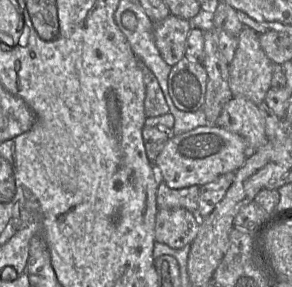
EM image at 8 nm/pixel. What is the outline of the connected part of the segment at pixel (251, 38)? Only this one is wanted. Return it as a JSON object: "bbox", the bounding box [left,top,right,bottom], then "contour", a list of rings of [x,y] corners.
{"bbox":[229,27,273,105],"contour":[[[243,27],[238,35],[238,47],[229,64],[229,87],[233,96],[242,96],[256,105],[264,101],[271,88],[273,62],[263,51],[259,35]]]}

